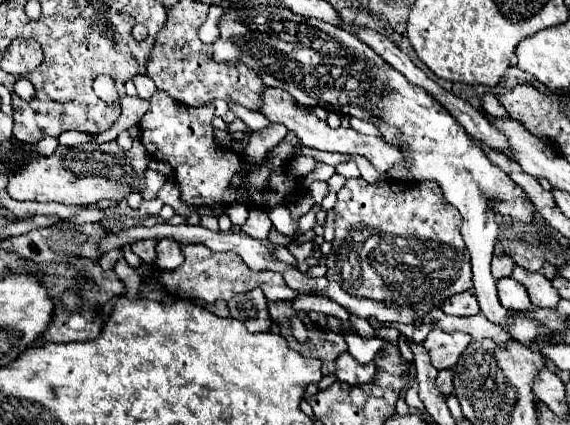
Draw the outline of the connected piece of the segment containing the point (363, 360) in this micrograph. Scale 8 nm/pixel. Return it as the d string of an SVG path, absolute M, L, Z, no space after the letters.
M347 333L345 335L345 341L349 345L349 353L361 363L361 365L367 365L373 361L375 353L379 351L379 347L385 345L383 339L379 337L373 337L373 339L363 339L359 335L353 335L353 333Z

